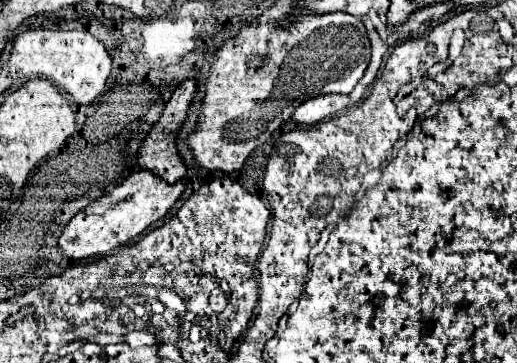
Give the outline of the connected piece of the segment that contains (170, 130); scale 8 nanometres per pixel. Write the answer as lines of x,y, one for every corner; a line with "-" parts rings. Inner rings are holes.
192,79
184,81
184,83
174,91
172,99
170,99
170,101
166,103
166,107
164,107
164,113
162,113
160,121
152,127
152,133
148,135
148,139
146,139
146,141
142,143
142,147
140,147
140,155
138,155
140,167
142,167
142,169
148,169
148,171
152,171
152,173
156,173
156,175
160,175
160,177
162,177
164,181
168,181
168,183
176,183
180,177
186,175
186,169
188,169
188,167
184,165
180,153
178,153
176,135
178,135
182,123
186,121
186,115
188,115
188,109
190,109
190,105
192,105
192,101
194,101
194,95
196,95
196,81
192,81

